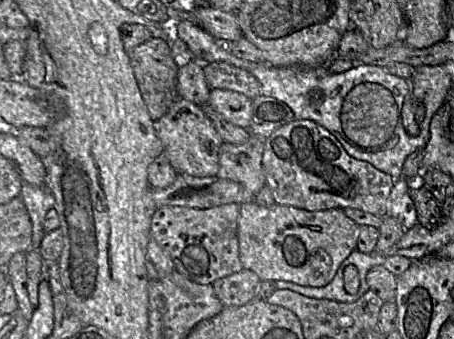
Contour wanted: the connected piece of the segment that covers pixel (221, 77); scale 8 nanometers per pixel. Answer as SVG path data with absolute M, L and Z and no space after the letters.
M212 62L203 65L203 72L210 89L236 91L251 100L261 95L260 83L245 69L226 62Z

